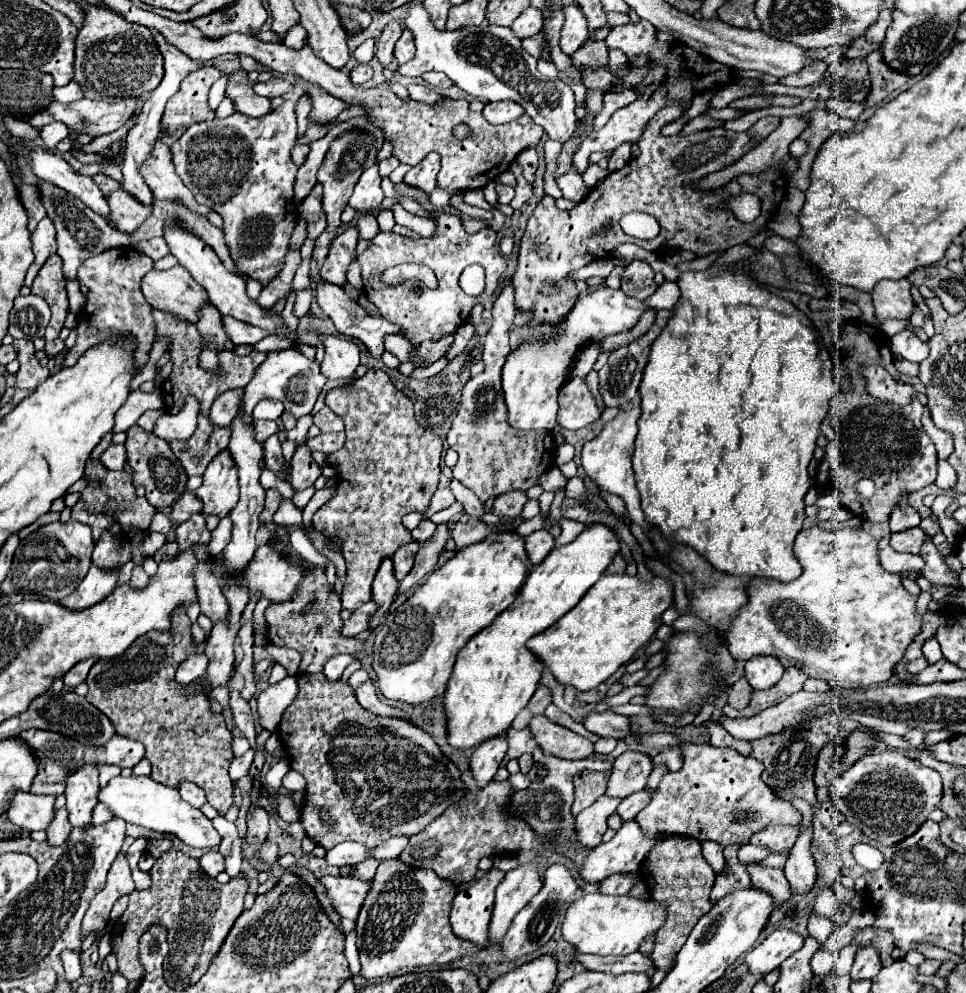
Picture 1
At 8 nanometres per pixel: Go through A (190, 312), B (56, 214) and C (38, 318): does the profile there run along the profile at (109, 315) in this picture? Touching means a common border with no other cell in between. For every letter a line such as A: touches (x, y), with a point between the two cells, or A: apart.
A: touches (141, 290)
B: touches (97, 254)
C: apart

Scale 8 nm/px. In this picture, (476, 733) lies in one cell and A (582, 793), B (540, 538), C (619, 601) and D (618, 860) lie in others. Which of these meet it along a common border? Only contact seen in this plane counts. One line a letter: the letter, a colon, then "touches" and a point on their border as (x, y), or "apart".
A: apart
B: touches (543, 558)
C: touches (555, 622)
D: apart

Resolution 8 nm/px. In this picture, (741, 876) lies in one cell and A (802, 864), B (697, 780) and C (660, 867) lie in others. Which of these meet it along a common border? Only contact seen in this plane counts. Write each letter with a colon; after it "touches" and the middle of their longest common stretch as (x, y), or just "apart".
A: apart
B: touches (733, 844)
C: touches (711, 890)

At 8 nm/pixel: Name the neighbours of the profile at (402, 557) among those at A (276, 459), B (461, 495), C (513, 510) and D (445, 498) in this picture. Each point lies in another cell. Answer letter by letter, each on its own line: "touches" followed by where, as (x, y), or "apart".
A: apart
B: apart
C: apart
D: apart

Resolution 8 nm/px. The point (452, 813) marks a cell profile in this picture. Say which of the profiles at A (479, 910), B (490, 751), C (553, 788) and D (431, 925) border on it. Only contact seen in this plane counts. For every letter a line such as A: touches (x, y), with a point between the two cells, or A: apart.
A: touches (467, 882)
B: touches (475, 779)
C: touches (518, 819)
D: touches (431, 869)

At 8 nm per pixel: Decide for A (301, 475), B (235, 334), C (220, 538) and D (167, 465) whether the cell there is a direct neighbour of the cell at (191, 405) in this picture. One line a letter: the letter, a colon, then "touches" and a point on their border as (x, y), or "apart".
A: apart
B: apart
C: apart
D: touches (160, 437)

